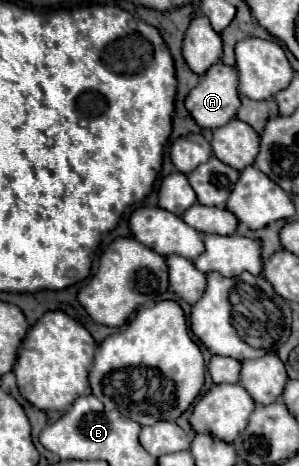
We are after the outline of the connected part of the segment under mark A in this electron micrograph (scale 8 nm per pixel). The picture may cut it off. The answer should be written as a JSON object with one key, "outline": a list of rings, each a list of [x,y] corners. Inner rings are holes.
{"outline":[[[216,62],[200,76],[200,84],[194,86],[186,98],[186,108],[192,118],[208,130],[224,126],[236,116],[240,108],[238,74],[234,66]]]}

